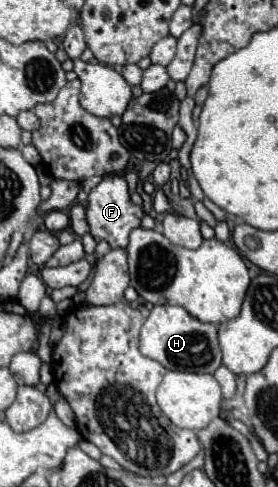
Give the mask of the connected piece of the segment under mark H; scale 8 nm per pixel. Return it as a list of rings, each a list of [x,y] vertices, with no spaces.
[[[168,303],[150,309],[140,331],[140,353],[148,359],[162,363],[166,369],[172,371],[214,373],[222,365],[216,325],[202,323],[192,315],[188,315],[186,309]]]

